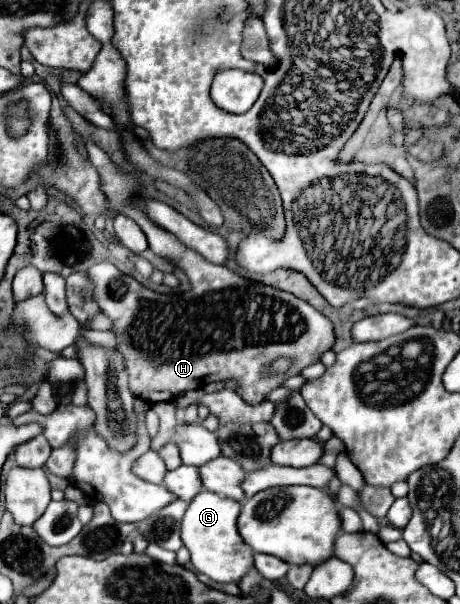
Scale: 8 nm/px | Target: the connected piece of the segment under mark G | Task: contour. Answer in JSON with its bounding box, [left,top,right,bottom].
[182,491,254,583]

